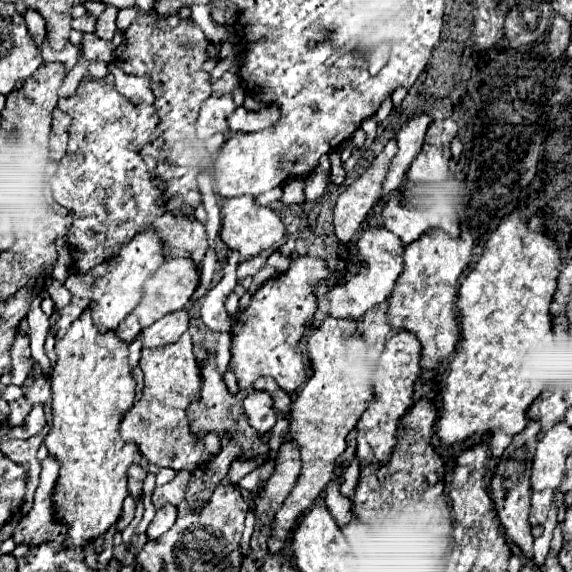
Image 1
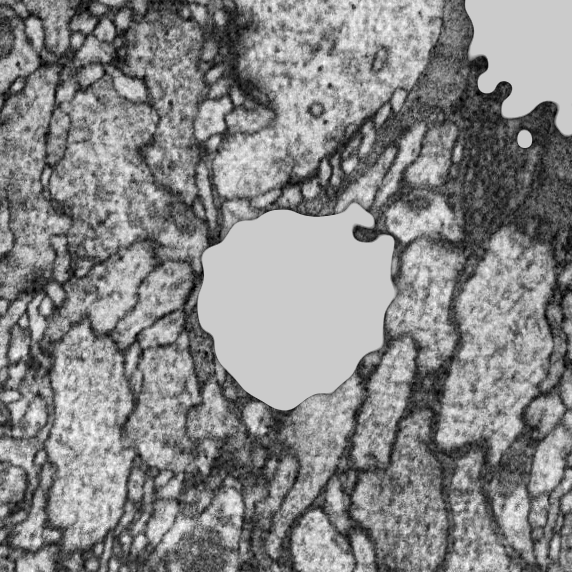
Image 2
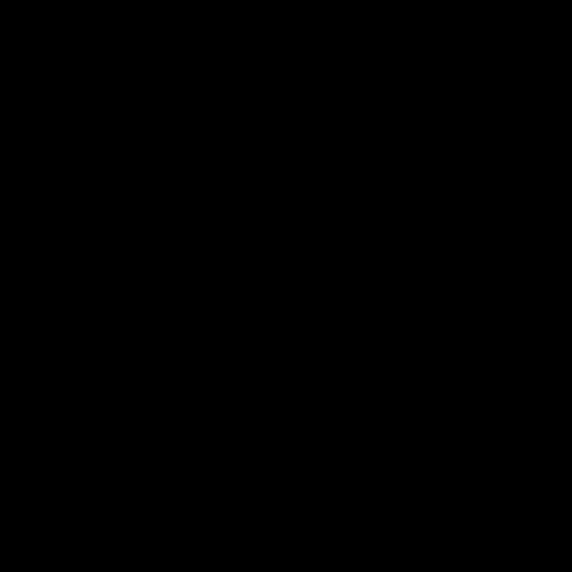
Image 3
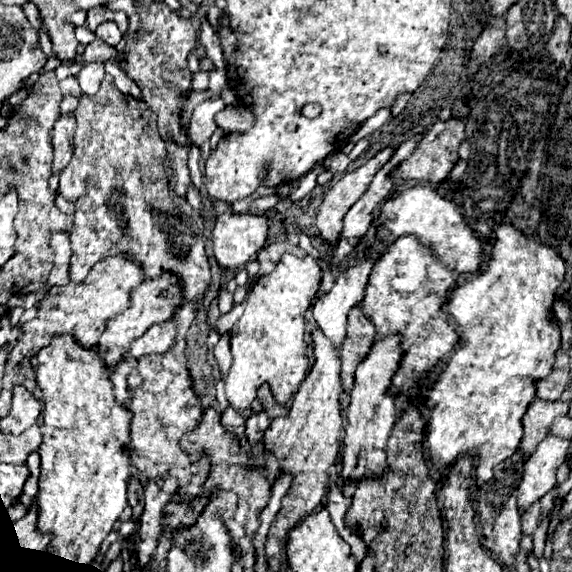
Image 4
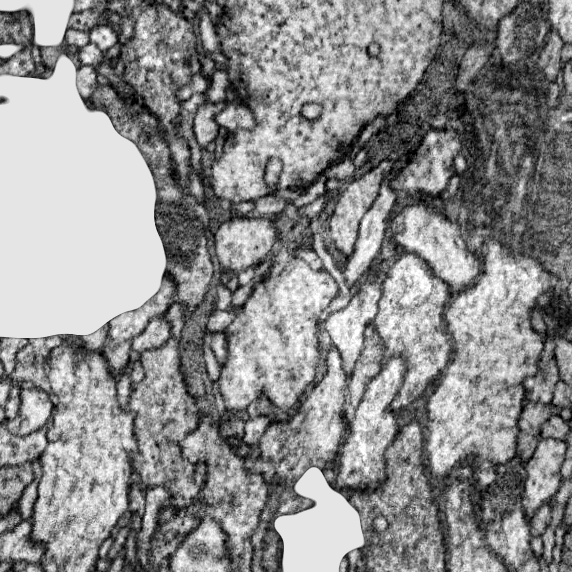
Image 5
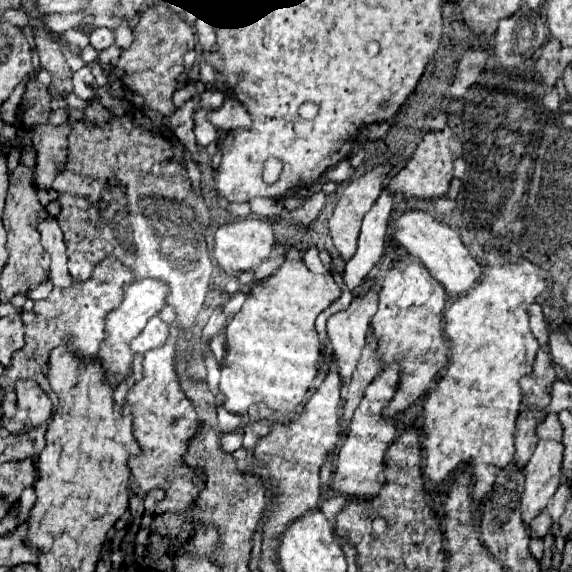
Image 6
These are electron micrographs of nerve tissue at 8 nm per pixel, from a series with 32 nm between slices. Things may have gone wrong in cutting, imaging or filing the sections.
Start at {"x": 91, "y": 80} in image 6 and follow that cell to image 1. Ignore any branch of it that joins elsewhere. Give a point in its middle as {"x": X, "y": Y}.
{"x": 97, "y": 70}

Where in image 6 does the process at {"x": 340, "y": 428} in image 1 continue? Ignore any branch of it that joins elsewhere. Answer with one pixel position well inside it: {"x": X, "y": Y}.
{"x": 295, "y": 453}

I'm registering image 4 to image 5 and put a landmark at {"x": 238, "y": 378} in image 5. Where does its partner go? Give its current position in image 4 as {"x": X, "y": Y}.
{"x": 240, "y": 381}

